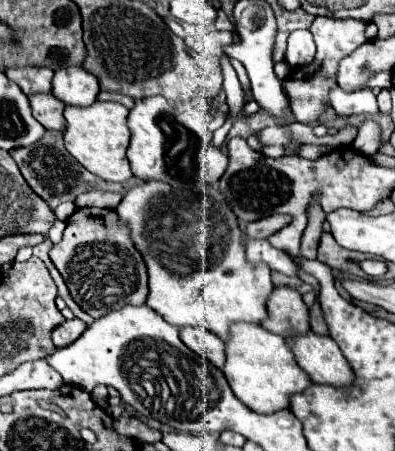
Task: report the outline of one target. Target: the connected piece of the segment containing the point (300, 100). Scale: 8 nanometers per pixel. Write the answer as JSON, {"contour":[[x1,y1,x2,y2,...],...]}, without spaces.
{"contour":[[316,16,314,18,314,24,310,26,310,32,314,34,314,40,316,40,316,46,318,46,318,52,316,52,314,60,310,64,298,68,298,72,292,70,292,76,282,80,282,88,284,88,284,92,290,100,290,108,292,108,292,114,296,118,296,122,316,124,326,114,326,108,330,106,330,96,328,94,334,86,338,86,338,82,336,82,338,64,344,56,352,54,360,44,366,42,364,28,366,28,366,22,354,20,354,18,348,18,348,20,328,18,328,16]]}

